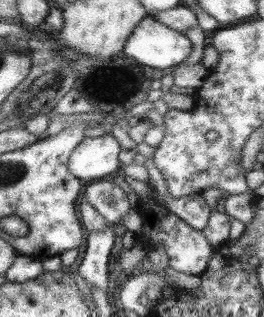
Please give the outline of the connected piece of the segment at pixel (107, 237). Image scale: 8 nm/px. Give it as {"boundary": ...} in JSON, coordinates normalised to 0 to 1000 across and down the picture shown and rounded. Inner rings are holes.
{"boundary":[[[394,710],[371,735],[333,735],[318,808],[295,836],[292,868],[322,893],[356,899],[379,924],[402,921],[409,902],[409,804],[432,779],[428,710]]]}

